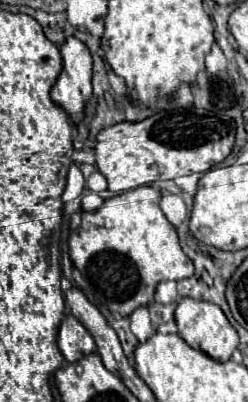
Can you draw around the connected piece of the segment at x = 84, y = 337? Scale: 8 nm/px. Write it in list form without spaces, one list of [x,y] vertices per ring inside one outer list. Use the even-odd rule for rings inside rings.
[[[71,313],[65,315],[65,319],[63,319],[63,323],[61,323],[57,345],[59,345],[63,357],[65,357],[69,363],[73,363],[73,361],[81,359],[83,355],[95,351],[95,341],[93,341],[91,333],[89,333],[89,331],[83,327],[83,323],[81,323],[77,317],[73,317]]]

